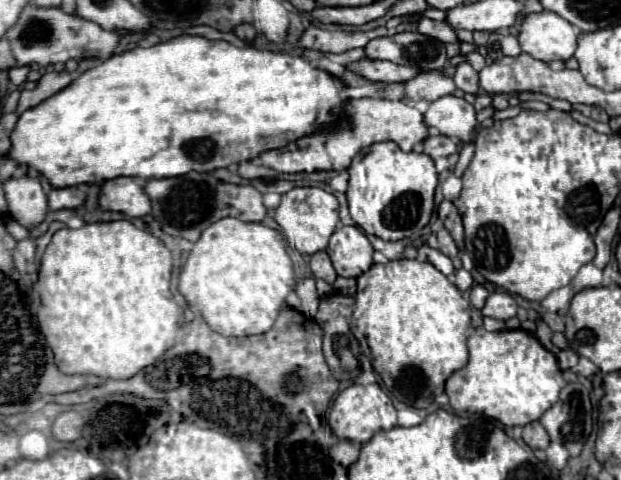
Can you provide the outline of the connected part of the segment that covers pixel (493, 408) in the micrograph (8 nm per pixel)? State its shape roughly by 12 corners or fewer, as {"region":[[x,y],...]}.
{"region":[[472,330],[456,412],[526,426],[566,380],[534,334]]}

